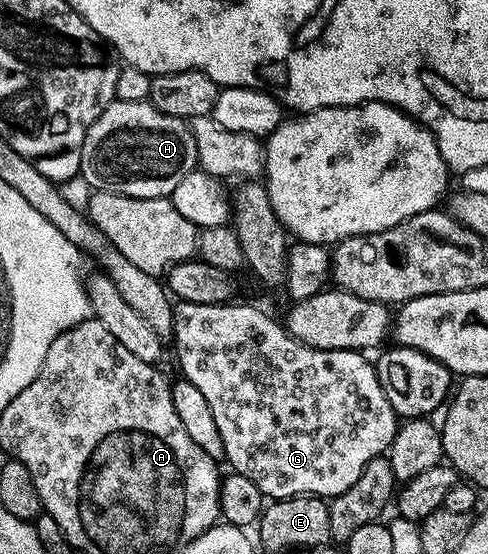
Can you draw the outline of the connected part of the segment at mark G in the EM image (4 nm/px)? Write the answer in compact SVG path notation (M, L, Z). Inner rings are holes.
M238 301L220 303L219 305L195 305L194 303L178 302L173 308L173 337L171 346L177 350L177 363L181 366L180 374L191 381L191 385L198 387L211 405L211 414L215 417L215 425L219 425L219 437L223 437L225 459L232 470L238 475L255 481L262 496L270 500L286 499L296 495L320 495L332 497L351 489L355 481L359 481L359 473L367 465L367 461L382 458L388 452L391 441L395 437L399 426L399 417L395 409L391 409L391 401L383 394L383 387L379 385L377 368L369 363L360 351L328 351L315 349L292 339L288 331L280 322L277 323L265 311L257 307L244 307Z

